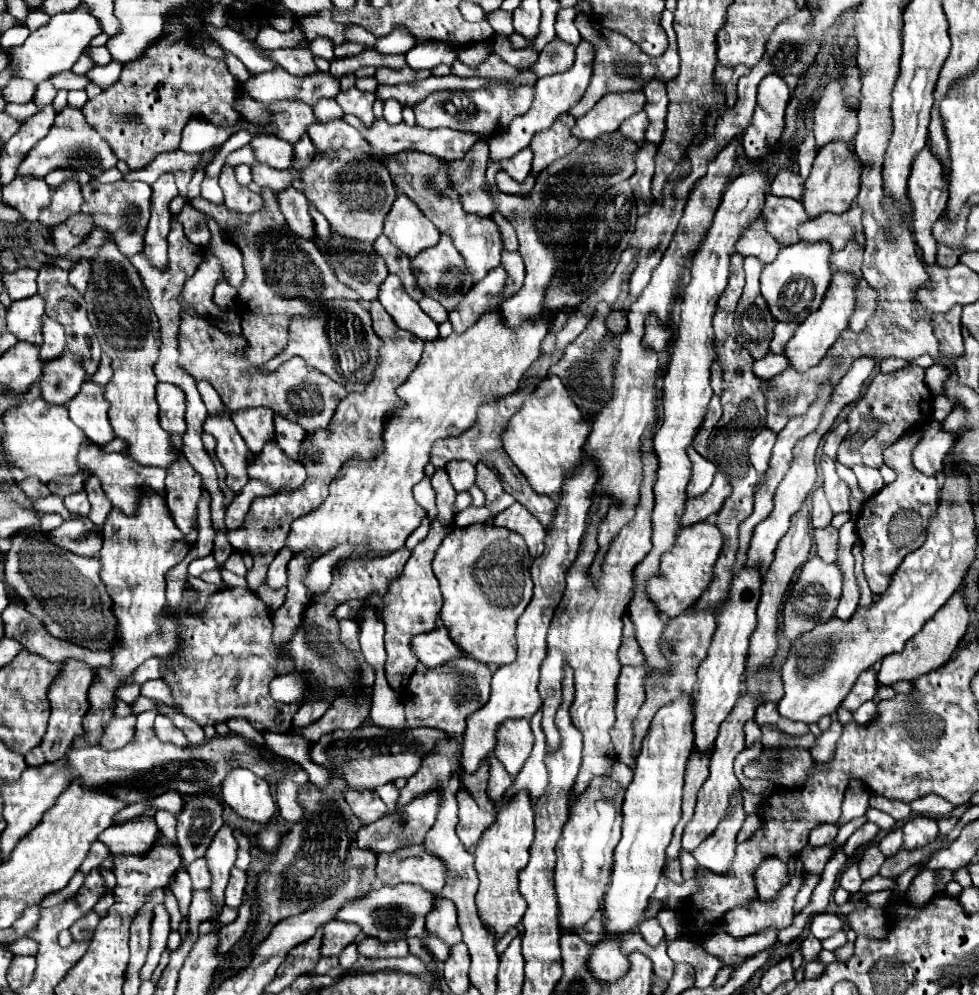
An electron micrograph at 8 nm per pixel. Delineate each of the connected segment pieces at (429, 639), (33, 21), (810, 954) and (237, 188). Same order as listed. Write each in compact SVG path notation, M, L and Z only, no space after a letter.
M438 626L432 632L424 632L412 638L412 652L426 668L434 668L452 658L462 656L462 650L450 640L448 630L444 626Z
M34 10L34 12L30 12L28 18L26 18L26 26L30 28L30 32L46 26L48 22L50 22L50 16L48 16L46 12L42 12L42 10Z
M808 934L800 946L800 952L802 952L802 956L804 956L806 962L816 960L818 954L820 954L820 950L822 950L822 944L818 942L818 938L812 937L812 934Z
M222 168L220 188L224 190L224 206L236 212L256 212L262 208L260 194L244 188L236 182L232 168Z

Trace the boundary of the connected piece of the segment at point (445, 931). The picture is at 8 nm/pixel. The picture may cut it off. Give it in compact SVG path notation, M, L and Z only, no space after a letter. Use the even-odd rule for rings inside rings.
M438 898L434 910L426 916L426 932L440 938L450 948L462 940L462 932L456 922L456 906L452 900Z

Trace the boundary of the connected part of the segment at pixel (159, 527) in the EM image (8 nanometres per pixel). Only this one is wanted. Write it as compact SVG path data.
M148 494L148 498L140 502L140 510L132 514L132 518L128 518L128 514L120 514L120 510L116 508L106 518L106 524L102 528L100 578L114 600L114 616L120 622L120 642L112 648L112 668L98 668L98 674L90 686L90 710L84 716L86 738L76 740L74 748L98 744L104 732L104 724L112 718L114 690L144 660L152 656L162 658L176 650L176 624L162 614L162 608L166 604L164 576L170 568L180 564L188 552L190 546L184 544L182 532L176 528L172 514L166 506L166 498L160 498L160 494Z

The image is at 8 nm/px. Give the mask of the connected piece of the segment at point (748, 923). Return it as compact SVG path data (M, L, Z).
M798 858L788 862L790 868L790 884L780 890L774 902L766 904L762 900L754 900L748 908L730 910L724 916L724 932L732 938L744 938L750 934L758 934L766 928L786 928L794 922L794 896L802 886L802 866Z

